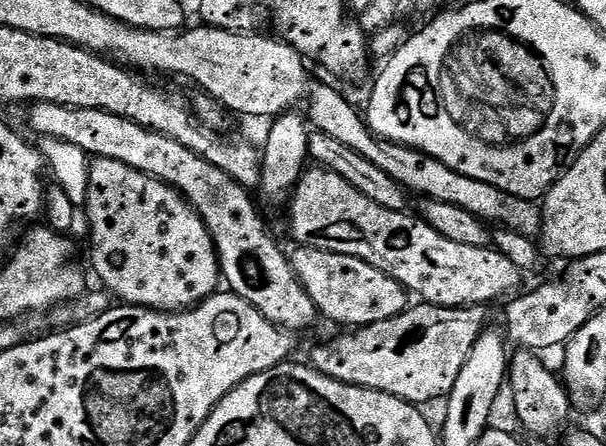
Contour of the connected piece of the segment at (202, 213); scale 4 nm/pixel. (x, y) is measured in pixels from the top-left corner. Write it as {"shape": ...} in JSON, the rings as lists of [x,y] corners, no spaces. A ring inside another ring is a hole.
{"shape":[[[36,101],[30,109],[31,114],[28,115],[27,121],[31,124],[32,131],[39,133],[40,138],[52,137],[55,140],[63,140],[65,143],[81,147],[87,153],[88,158],[104,157],[113,159],[117,163],[125,163],[175,188],[205,223],[219,256],[219,271],[226,288],[241,299],[253,303],[253,307],[257,307],[257,311],[261,311],[265,319],[269,319],[280,329],[286,329],[295,335],[299,335],[302,329],[307,329],[314,323],[315,317],[317,318],[315,304],[313,299],[309,299],[305,287],[297,279],[290,256],[286,252],[283,254],[279,250],[278,243],[263,230],[263,221],[259,218],[259,213],[255,210],[250,195],[247,194],[250,192],[244,186],[239,185],[229,174],[213,167],[213,163],[206,161],[202,155],[189,151],[189,147],[183,147],[172,137],[166,137],[157,131],[141,127],[121,115],[113,115],[100,109],[71,109],[55,101]]]}

